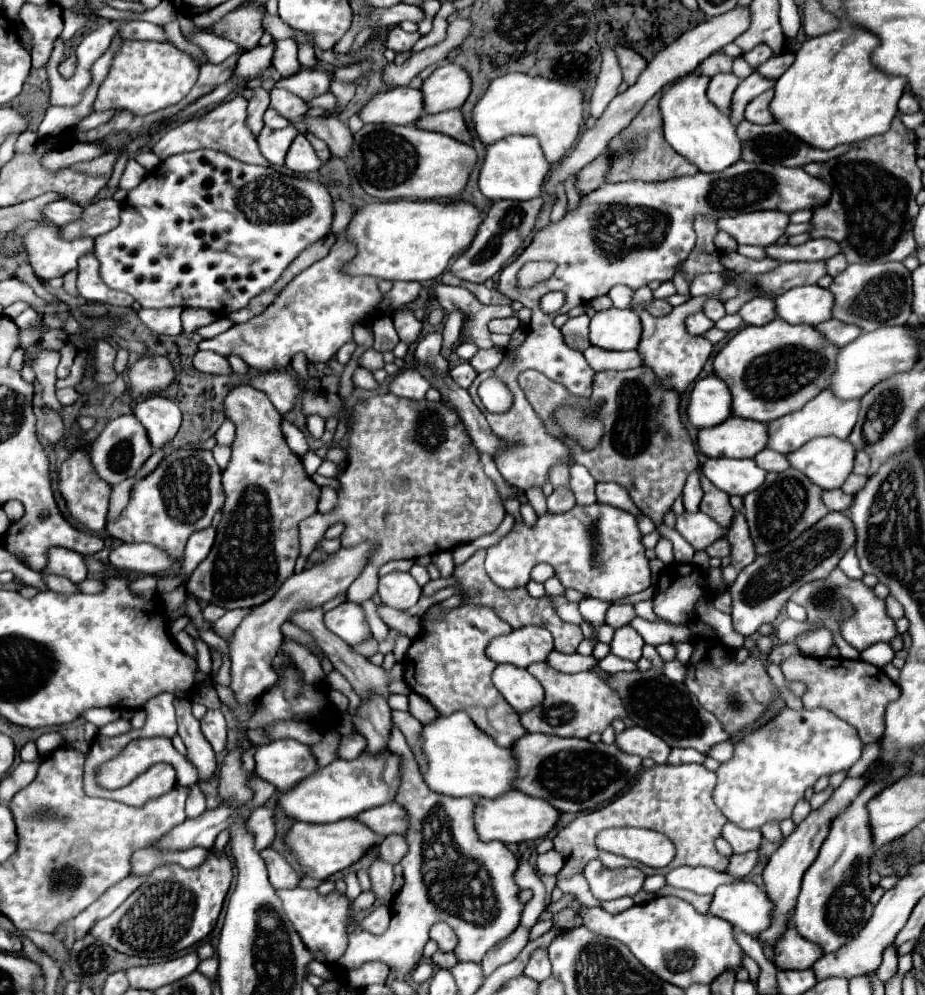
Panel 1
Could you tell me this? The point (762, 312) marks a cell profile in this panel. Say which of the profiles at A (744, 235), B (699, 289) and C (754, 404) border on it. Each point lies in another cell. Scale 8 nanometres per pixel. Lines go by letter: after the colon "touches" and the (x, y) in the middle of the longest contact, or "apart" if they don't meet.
A: apart
B: apart
C: touches (760, 325)

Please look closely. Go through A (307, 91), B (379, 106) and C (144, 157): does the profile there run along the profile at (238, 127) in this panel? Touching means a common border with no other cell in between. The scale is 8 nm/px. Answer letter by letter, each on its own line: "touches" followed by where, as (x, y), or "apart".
A: apart
B: apart
C: touches (155, 153)

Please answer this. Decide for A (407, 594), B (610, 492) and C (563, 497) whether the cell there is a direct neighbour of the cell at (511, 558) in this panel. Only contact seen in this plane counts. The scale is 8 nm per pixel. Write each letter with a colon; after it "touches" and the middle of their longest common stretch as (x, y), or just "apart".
A: apart
B: touches (617, 507)
C: touches (561, 512)

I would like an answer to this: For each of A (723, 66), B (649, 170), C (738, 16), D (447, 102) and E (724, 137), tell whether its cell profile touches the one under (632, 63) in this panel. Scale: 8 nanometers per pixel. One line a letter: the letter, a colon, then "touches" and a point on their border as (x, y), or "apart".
A: apart
B: apart
C: touches (639, 76)
D: apart
E: apart

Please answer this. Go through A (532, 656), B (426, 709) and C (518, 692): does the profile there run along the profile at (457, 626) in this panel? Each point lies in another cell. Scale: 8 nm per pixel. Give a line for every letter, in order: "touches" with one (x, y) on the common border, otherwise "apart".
A: touches (489, 644)
B: touches (427, 701)
C: touches (501, 693)

